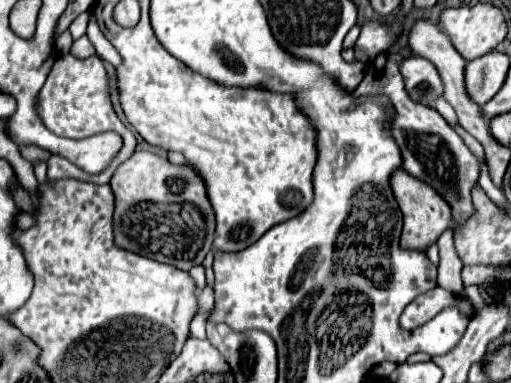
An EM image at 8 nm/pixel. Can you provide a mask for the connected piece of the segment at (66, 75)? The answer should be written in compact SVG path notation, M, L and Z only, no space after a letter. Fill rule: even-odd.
M72 54L60 56L58 64L52 68L52 72L48 74L46 84L42 86L38 94L37 109L47 129L68 128L70 129L70 138L88 138L88 136L102 134L102 132L108 132L108 130L122 136L122 148L120 148L118 156L98 176L90 176L88 172L82 172L76 164L66 162L64 158L60 160L60 156L52 156L48 160L48 178L50 180L76 178L76 180L92 182L92 184L108 184L114 170L118 168L118 164L128 160L132 156L134 148L136 148L134 134L120 122L120 118L116 116L116 112L112 108L106 68L104 68L104 64L102 64L102 60L98 56L88 56L88 58L82 58L82 60L72 56ZM67 124L70 124L70 126L67 126Z

